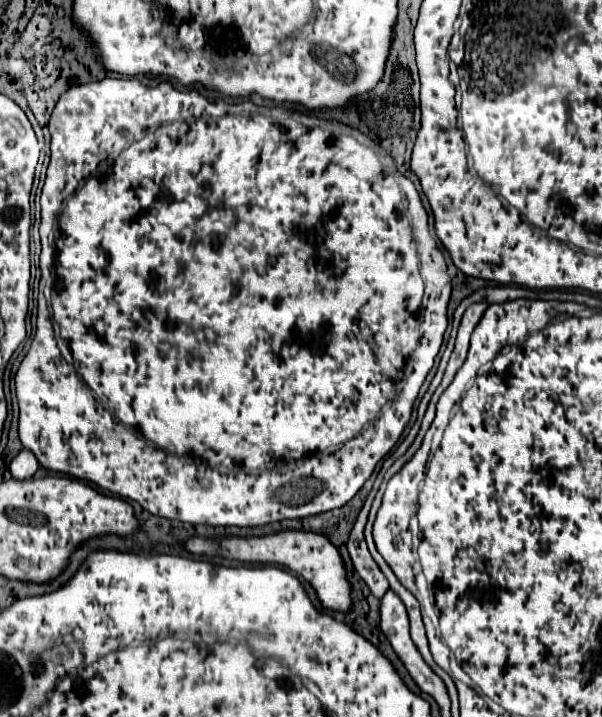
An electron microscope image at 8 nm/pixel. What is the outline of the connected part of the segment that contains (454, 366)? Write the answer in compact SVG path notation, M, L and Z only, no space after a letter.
M479 301L479 303L473 303L467 307L463 319L461 319L461 327L459 327L459 333L457 333L457 341L455 341L455 349L453 349L453 355L449 359L449 365L445 369L445 375L443 375L443 381L441 385L437 387L437 393L435 393L435 399L443 393L443 389L453 381L457 369L463 365L465 361L465 355L467 355L467 349L469 349L469 339L471 339L471 333L475 329L475 325L479 323L479 319L483 317L483 311L489 307L487 301Z

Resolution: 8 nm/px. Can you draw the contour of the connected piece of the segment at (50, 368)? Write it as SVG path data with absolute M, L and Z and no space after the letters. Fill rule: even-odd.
M105 77L105 79L95 81L95 83L69 87L61 95L59 103L55 105L55 109L51 113L49 133L51 135L50 161L49 167L47 167L47 179L45 179L43 193L41 193L41 227L43 227L43 235L51 235L53 219L59 213L57 229L53 233L53 243L51 241L47 243L47 247L51 247L51 251L55 253L51 309L53 309L53 321L59 325L61 337L67 341L67 349L69 349L71 357L75 357L75 363L67 363L63 359L59 347L57 347L53 325L49 319L48 301L42 292L37 300L39 304L37 307L37 333L35 333L33 343L31 343L31 347L29 347L29 351L27 351L25 359L21 361L15 375L15 393L17 401L19 401L19 437L21 437L21 433L31 433L31 435L41 433L41 457L37 457L39 463L45 469L59 471L59 473L71 475L75 479L91 481L91 483L99 485L101 489L105 489L113 495L121 495L121 497L127 497L131 501L137 501L143 509L147 509L153 515L161 515L167 519L179 519L183 523L193 523L193 525L201 523L201 525L213 525L213 527L217 527L217 525L255 527L255 525L267 525L267 523L275 523L275 521L283 521L283 519L303 519L309 515L319 515L319 513L343 507L347 501L351 501L357 495L357 491L365 485L365 481L371 477L375 465L399 441L405 425L409 423L415 399L419 395L419 389L421 389L429 369L433 367L433 361L441 349L443 333L445 333L448 325L447 308L451 297L452 283L449 275L447 275L447 265L445 265L443 253L439 251L437 241L429 233L427 211L419 199L419 193L414 184L399 172L391 156L380 145L377 145L361 131L357 131L349 125L343 125L335 119L325 119L325 117L317 117L317 115L309 115L309 113L301 113L301 111L285 109L285 107L259 107L251 101L241 101L241 105L225 103L223 99L211 101L205 95L201 95L197 89L177 91L169 81L159 81L155 85L147 85L147 83L139 81L137 77L131 77L131 79L129 77ZM285 143L293 145L291 151L285 151ZM85 277L91 279L89 287L95 287L95 291L87 291ZM99 307L101 307L103 315L95 317L95 309L99 313ZM125 317L137 317L137 325L129 325L129 321L125 321ZM141 317L161 317L161 321L149 321L149 325L141 325Z

